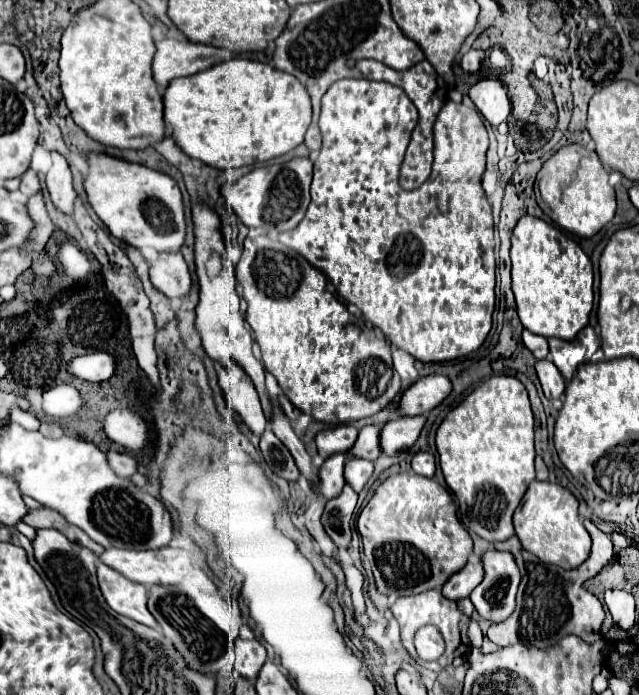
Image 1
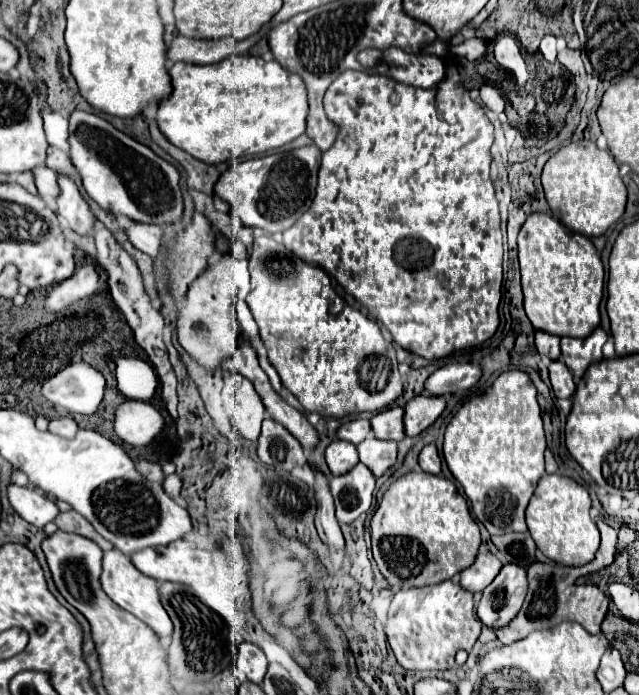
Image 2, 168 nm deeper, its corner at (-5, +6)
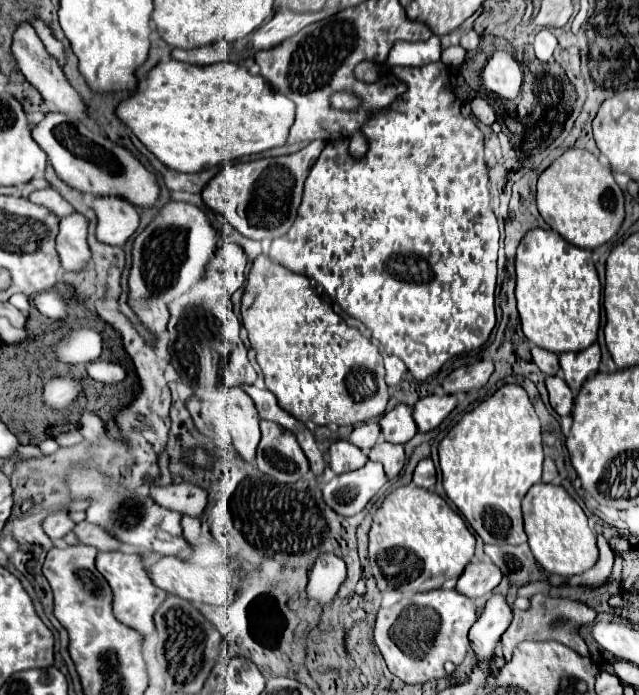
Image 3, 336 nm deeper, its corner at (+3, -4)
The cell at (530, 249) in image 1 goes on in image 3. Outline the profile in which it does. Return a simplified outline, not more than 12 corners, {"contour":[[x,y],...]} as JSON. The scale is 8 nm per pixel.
{"contour":[[532,229],[516,253],[522,331],[552,353],[598,337],[588,249]]}

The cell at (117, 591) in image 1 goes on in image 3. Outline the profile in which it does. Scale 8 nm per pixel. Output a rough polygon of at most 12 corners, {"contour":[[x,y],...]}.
{"contour":[[96,555],[114,591],[116,619],[148,641],[166,591],[140,555]]}

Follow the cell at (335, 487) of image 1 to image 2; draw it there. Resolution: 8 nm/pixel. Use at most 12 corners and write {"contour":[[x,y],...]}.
{"contour":[[332,441],[326,463],[332,475],[348,473],[358,451],[348,441]]}

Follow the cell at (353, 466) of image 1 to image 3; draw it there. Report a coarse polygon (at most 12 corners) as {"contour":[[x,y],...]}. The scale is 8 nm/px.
{"contour":[[378,443],[368,457],[382,463],[392,479],[402,471],[406,453],[400,443]]}

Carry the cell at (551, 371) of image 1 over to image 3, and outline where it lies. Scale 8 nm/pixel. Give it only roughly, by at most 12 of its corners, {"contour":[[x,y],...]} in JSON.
{"contour":[[546,377],[550,405],[570,415],[574,395],[562,377]]}

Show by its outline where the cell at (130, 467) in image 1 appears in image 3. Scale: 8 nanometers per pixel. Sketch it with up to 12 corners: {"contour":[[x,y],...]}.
{"contour":[[192,483],[152,487],[176,513],[202,517],[208,493]]}

